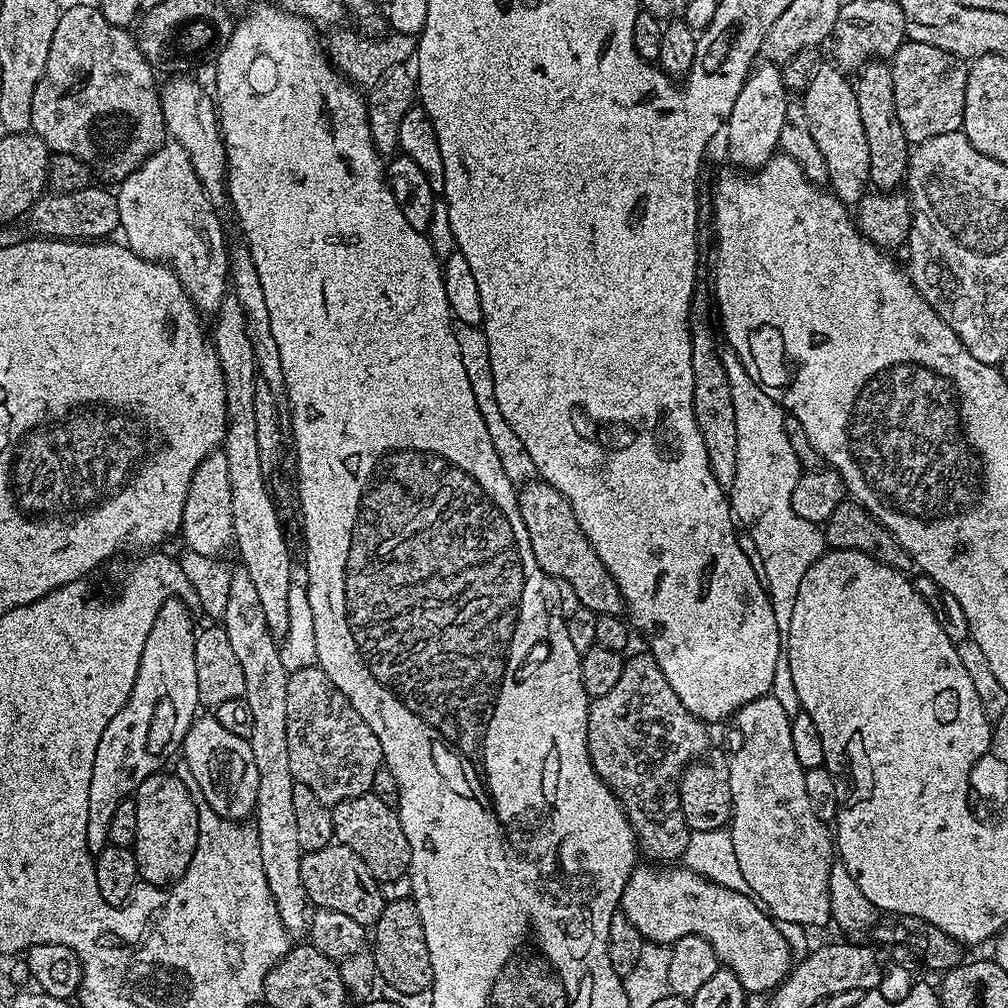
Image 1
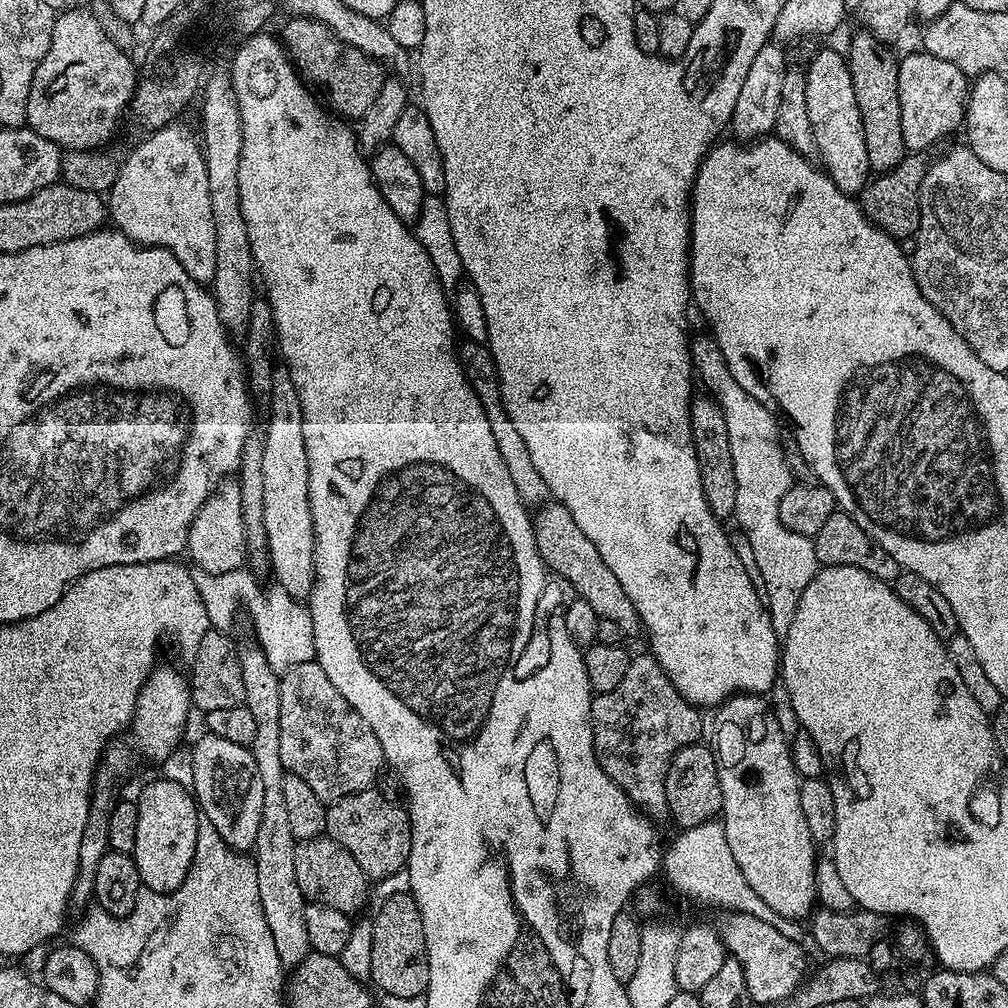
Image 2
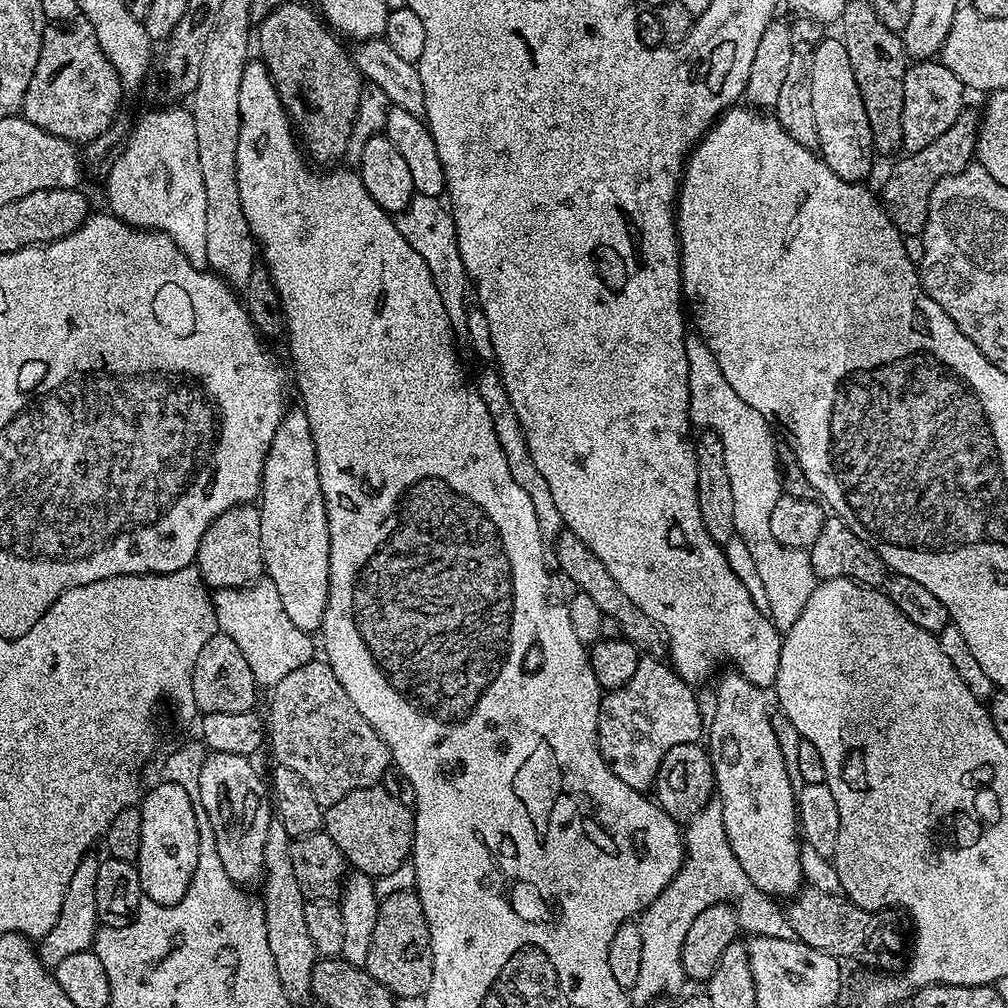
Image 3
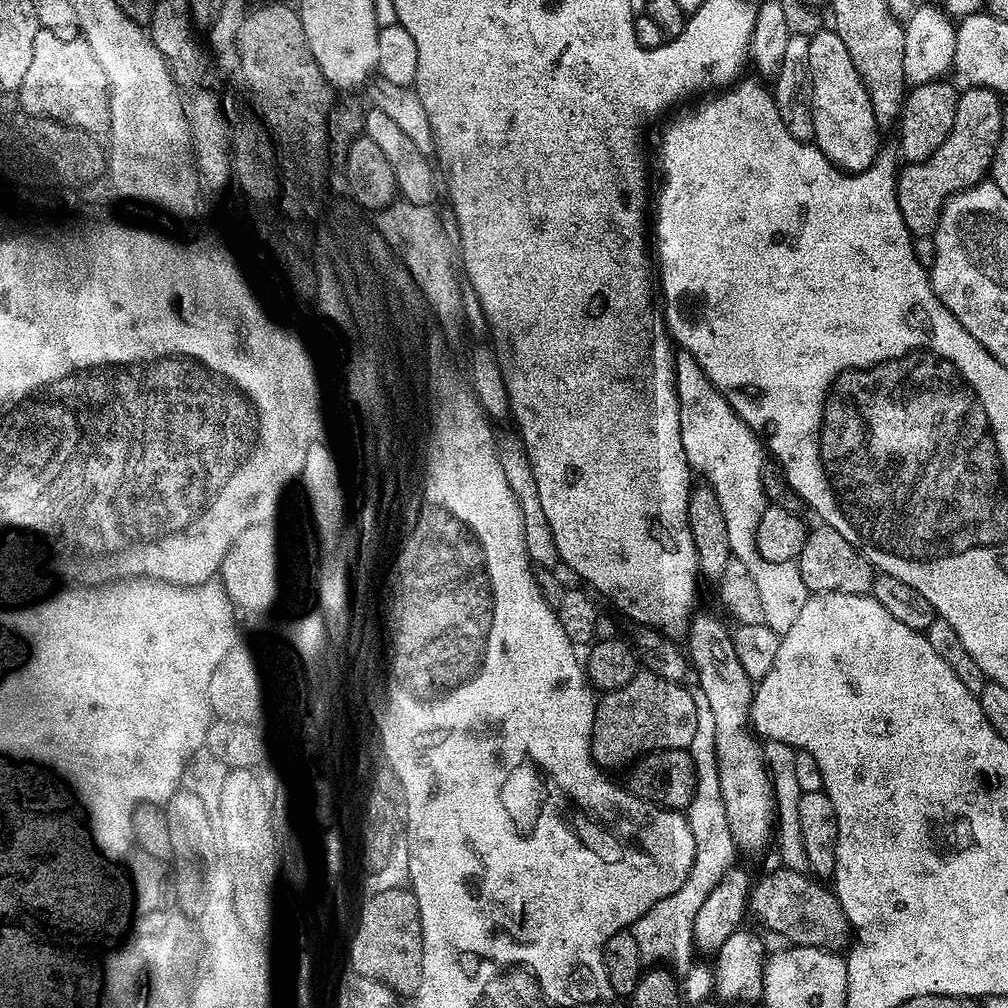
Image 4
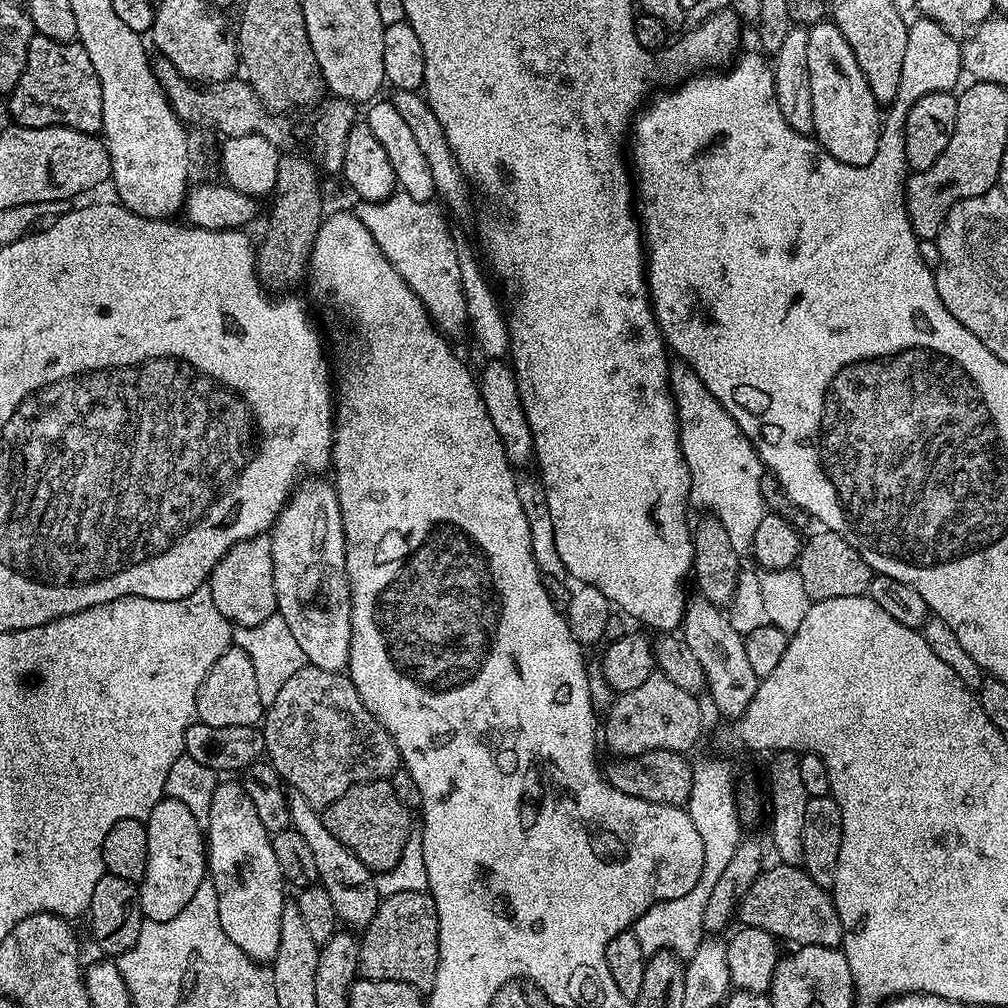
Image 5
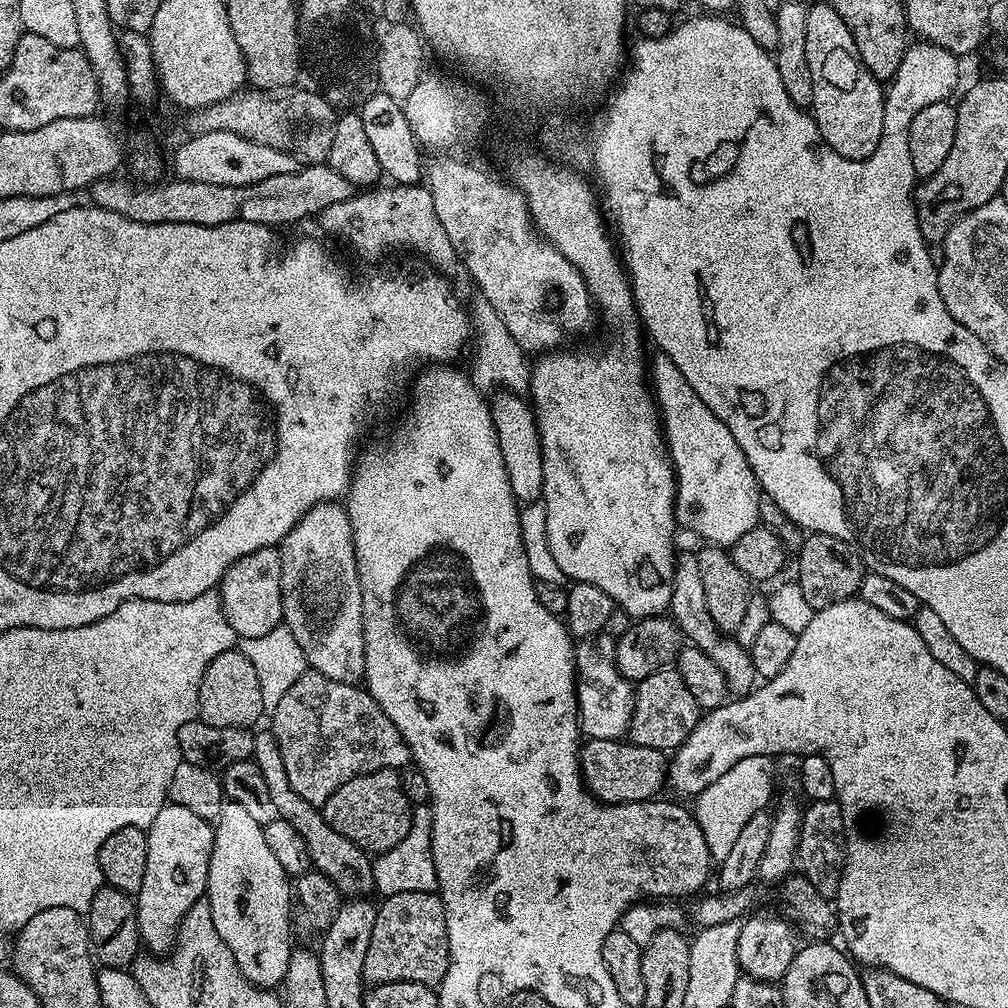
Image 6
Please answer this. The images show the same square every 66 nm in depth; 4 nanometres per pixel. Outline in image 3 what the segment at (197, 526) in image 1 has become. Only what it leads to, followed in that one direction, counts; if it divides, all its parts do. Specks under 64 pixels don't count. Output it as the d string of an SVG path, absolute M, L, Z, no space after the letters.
M251 503L237 504L236 507L226 510L202 534L202 542L196 551L194 564L200 569L201 578L209 589L215 590L224 587L242 587L261 578L264 572L262 550L259 549L259 520L260 509Z

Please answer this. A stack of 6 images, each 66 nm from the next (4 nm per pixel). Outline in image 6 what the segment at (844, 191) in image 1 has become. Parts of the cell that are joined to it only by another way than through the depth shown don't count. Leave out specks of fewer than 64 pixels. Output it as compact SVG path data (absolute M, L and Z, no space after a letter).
M827 2L808 8L806 62L810 62L810 78L814 78L810 115L816 121L821 141L847 160L870 158L882 138L885 89L866 70L846 22Z

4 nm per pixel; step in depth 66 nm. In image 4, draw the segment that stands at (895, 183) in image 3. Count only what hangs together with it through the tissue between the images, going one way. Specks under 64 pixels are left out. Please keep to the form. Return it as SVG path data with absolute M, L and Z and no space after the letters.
M968 86L965 89L965 92L959 93L956 101L954 126L946 142L942 142L942 146L938 146L938 150L934 150L928 160L905 163L896 177L898 210L902 214L902 222L906 222L913 237L931 237L935 233L936 219L940 217L945 200L952 193L985 179L990 168L990 157L1000 140L1001 97L988 88Z

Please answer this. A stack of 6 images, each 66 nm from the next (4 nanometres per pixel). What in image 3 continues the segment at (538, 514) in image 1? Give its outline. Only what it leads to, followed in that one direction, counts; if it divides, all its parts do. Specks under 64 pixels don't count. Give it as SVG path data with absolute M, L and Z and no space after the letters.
M561 531L555 537L554 543L556 543L556 560L560 563L560 572L569 578L579 591L590 596L600 609L602 616L609 615L618 622L621 627L621 637L629 640L641 653L661 657L666 650L663 631L649 616L642 614L642 610L638 610L638 606L634 606L634 602L630 602L626 594L622 594L622 586L618 586L614 578L610 578L610 570L602 566L600 559L570 531Z

